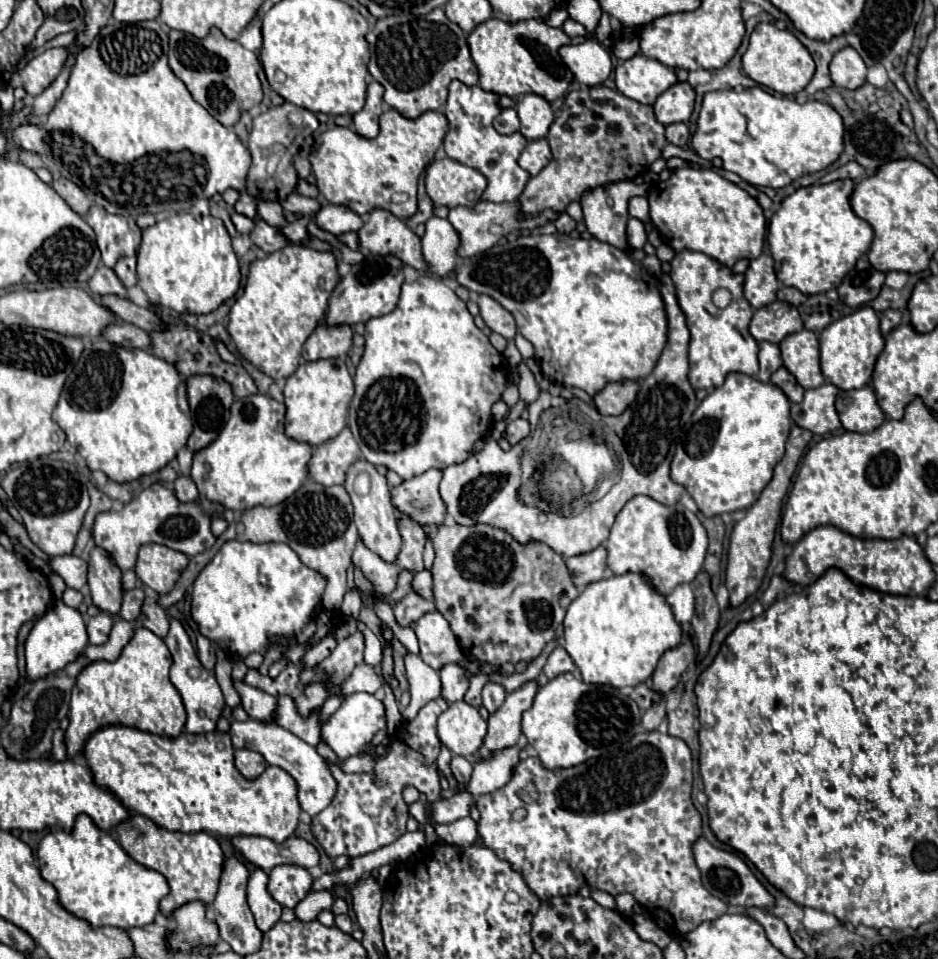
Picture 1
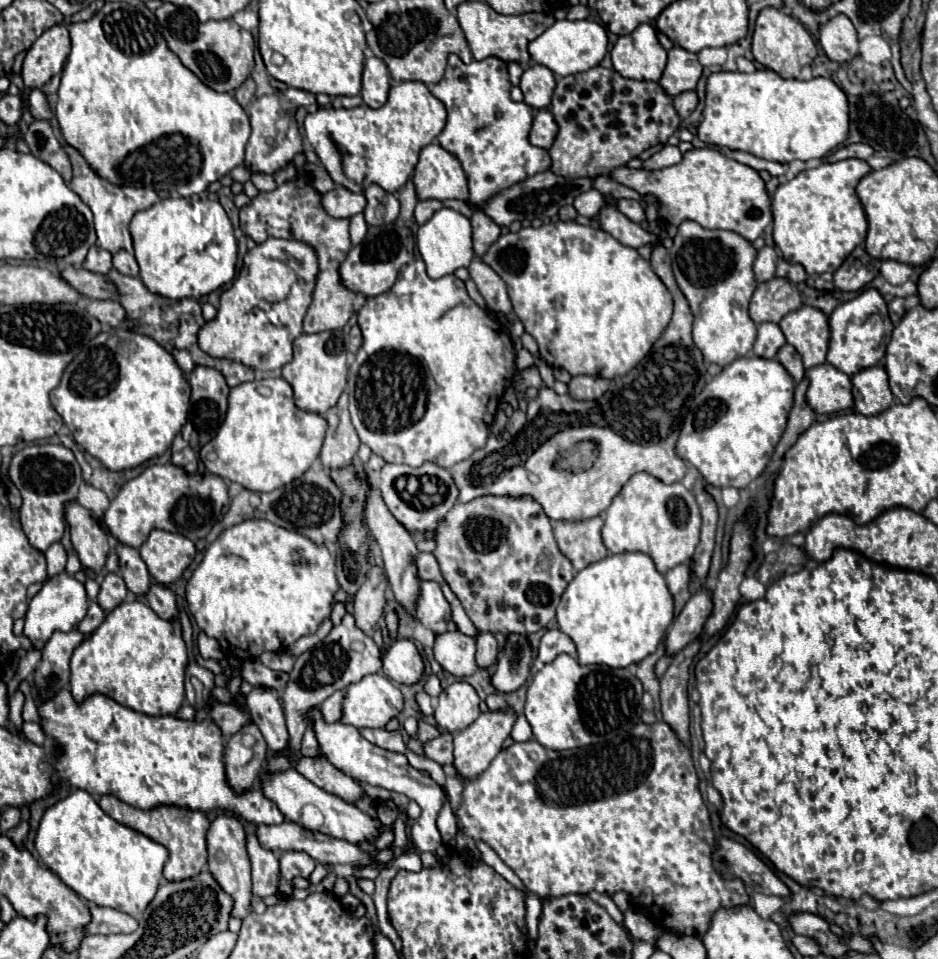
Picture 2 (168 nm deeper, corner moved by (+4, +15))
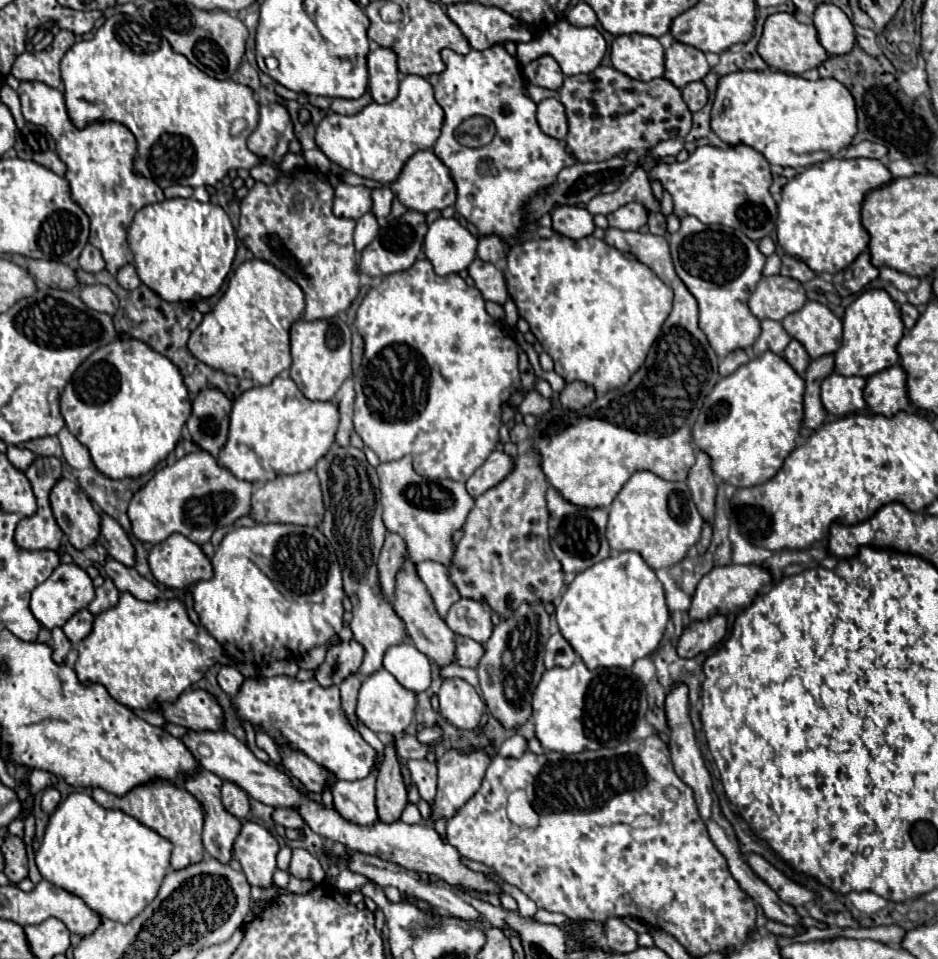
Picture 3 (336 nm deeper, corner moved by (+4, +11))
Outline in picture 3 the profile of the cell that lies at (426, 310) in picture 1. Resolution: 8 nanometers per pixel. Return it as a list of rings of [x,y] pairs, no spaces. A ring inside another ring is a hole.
[[[426,258],[416,260],[416,264],[412,268],[408,268],[408,270],[404,270],[404,272],[384,276],[364,296],[364,300],[362,300],[362,304],[360,304],[358,312],[356,312],[356,328],[358,328],[360,336],[364,338],[366,352],[364,352],[360,372],[358,372],[358,376],[354,376],[354,388],[356,388],[354,428],[356,428],[358,436],[364,440],[364,444],[370,446],[378,454],[380,462],[390,462],[390,460],[400,460],[404,456],[412,456],[414,470],[420,476],[450,478],[450,480],[466,482],[468,476],[472,476],[472,472],[476,468],[480,468],[480,464],[484,464],[484,460],[496,448],[498,428],[502,424],[502,404],[506,400],[510,400],[510,396],[520,388],[520,372],[518,372],[518,352],[520,352],[520,348],[514,342],[514,338],[510,336],[508,328],[502,322],[494,320],[486,312],[484,304],[486,302],[484,302],[484,298],[482,298],[482,294],[480,294],[480,290],[476,286],[468,286],[458,274],[438,276],[434,272],[430,260],[426,260]]]

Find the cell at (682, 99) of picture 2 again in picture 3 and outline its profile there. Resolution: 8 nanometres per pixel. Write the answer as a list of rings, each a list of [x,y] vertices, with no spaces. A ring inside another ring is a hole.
[[[692,82],[692,84],[686,84],[682,88],[682,96],[684,96],[684,102],[688,104],[688,108],[692,112],[698,112],[706,102],[708,102],[708,90],[704,86],[704,82]]]

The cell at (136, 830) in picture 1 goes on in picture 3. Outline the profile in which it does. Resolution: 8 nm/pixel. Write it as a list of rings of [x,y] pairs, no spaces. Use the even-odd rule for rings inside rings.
[[[158,778],[158,780],[148,782],[148,784],[140,784],[140,786],[132,788],[124,796],[116,796],[116,794],[104,792],[102,788],[94,788],[92,798],[104,808],[124,810],[126,814],[138,818],[148,828],[156,830],[160,836],[168,838],[174,844],[174,850],[172,850],[172,866],[174,868],[186,868],[186,866],[196,864],[204,858],[204,846],[202,846],[204,814],[202,814],[202,806],[188,790],[176,786],[174,782]]]

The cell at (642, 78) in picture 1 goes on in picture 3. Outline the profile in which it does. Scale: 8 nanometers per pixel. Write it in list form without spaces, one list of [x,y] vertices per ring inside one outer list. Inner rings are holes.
[[[624,34],[612,42],[612,66],[634,80],[654,80],[664,74],[664,48],[654,36]]]

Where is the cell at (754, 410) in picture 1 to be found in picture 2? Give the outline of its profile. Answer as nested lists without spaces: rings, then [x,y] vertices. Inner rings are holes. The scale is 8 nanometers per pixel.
[[[736,358],[694,398],[676,442],[676,454],[694,466],[710,486],[746,488],[772,458],[774,446],[786,428],[792,394],[794,380],[778,360]]]

